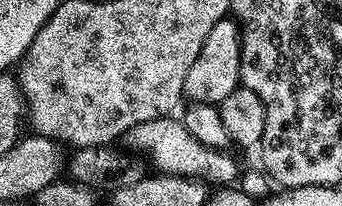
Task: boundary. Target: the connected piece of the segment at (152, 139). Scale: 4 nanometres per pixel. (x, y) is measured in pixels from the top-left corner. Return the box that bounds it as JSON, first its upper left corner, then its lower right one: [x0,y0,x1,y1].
[134,116,239,188]

